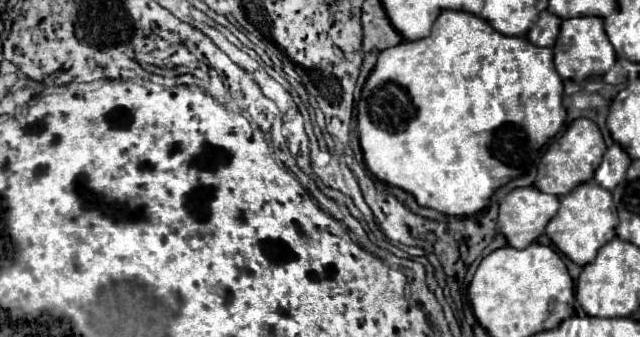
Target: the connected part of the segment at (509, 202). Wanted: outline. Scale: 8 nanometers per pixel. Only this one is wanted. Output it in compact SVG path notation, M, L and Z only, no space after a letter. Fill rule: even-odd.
M537 187L513 189L509 195L503 197L503 201L499 205L497 227L507 237L507 243L511 247L525 249L527 245L531 245L533 241L537 241L537 237L541 233L545 233L545 225L555 217L557 209L559 209L559 199L553 197L553 195L541 193Z

